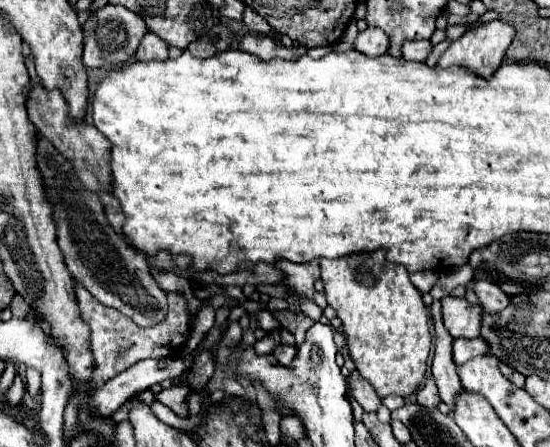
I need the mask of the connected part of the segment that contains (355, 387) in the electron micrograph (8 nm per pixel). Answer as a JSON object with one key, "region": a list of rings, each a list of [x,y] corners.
{"region":[[[354,370],[350,376],[348,376],[348,386],[350,386],[350,394],[352,398],[366,410],[366,412],[376,412],[378,406],[382,404],[380,396],[376,394],[376,390],[372,386],[368,386],[370,382],[366,382],[358,370]]]}

